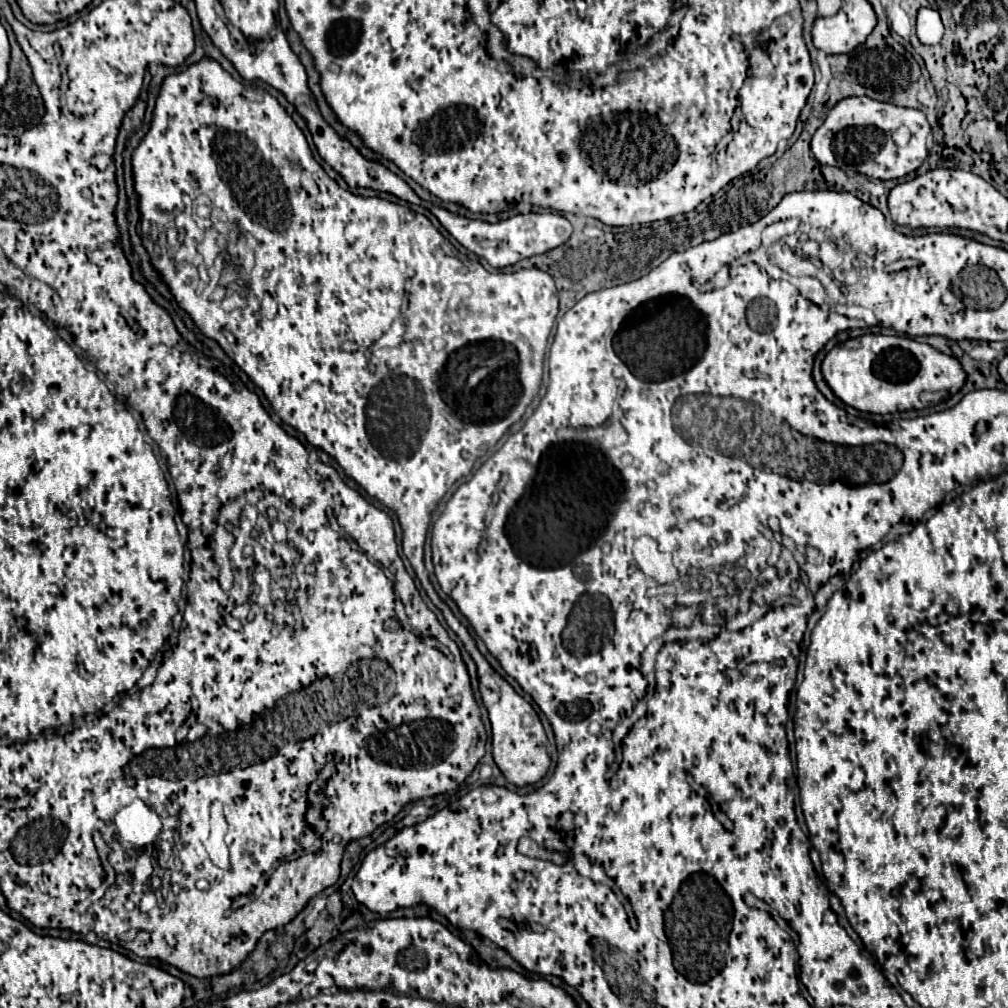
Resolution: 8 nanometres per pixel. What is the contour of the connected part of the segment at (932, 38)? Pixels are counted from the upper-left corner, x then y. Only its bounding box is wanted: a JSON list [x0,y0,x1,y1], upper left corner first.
[917,8,943,45]

